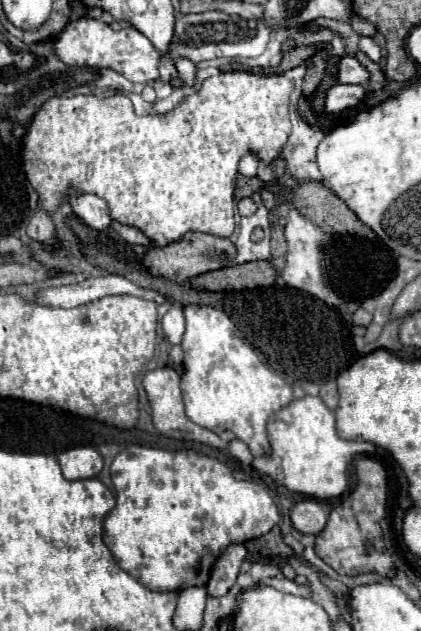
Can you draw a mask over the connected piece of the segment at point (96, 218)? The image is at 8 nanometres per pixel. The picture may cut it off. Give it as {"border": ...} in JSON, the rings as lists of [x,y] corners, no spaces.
{"border":[[[68,190],[70,194],[70,206],[74,208],[74,212],[78,214],[80,220],[84,220],[92,230],[106,234],[110,230],[110,208],[108,202],[94,196],[94,194],[84,194],[84,196],[76,196],[72,190]]]}

